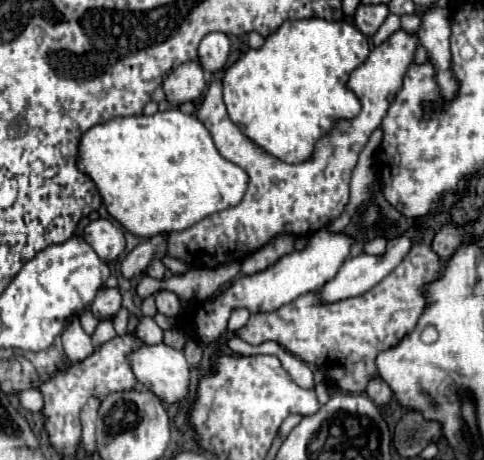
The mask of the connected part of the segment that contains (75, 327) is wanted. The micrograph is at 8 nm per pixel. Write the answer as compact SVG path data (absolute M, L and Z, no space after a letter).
M73 318L73 320L65 326L61 338L63 338L63 350L65 350L67 358L69 358L73 364L77 364L77 362L81 362L81 360L85 360L87 356L93 354L91 338L83 332L83 328L81 328L81 324L79 324L79 318Z

